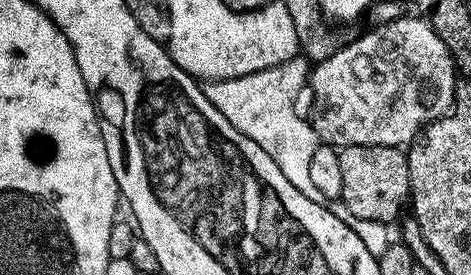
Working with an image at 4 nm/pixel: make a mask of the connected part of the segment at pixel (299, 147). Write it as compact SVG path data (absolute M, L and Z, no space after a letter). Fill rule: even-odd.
M297 53L282 63L275 62L270 68L250 75L207 82L203 90L210 103L225 115L230 125L262 147L302 195L323 204L326 198L310 178L310 160L320 140L311 122L305 116L302 117L298 107L303 91L305 94L307 90L311 70L308 58Z

